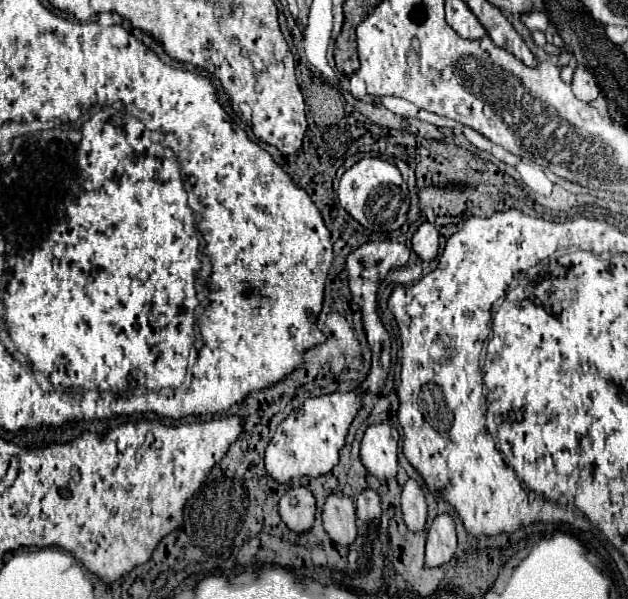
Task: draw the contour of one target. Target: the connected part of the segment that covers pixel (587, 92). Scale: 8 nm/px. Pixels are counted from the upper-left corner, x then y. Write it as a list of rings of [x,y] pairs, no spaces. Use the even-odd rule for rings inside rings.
[[[582,65],[576,67],[574,81],[572,81],[572,91],[574,91],[574,95],[576,95],[580,101],[586,101],[586,103],[594,101],[594,99],[598,97],[598,93],[600,93],[600,89],[598,89],[594,77],[592,77]]]

